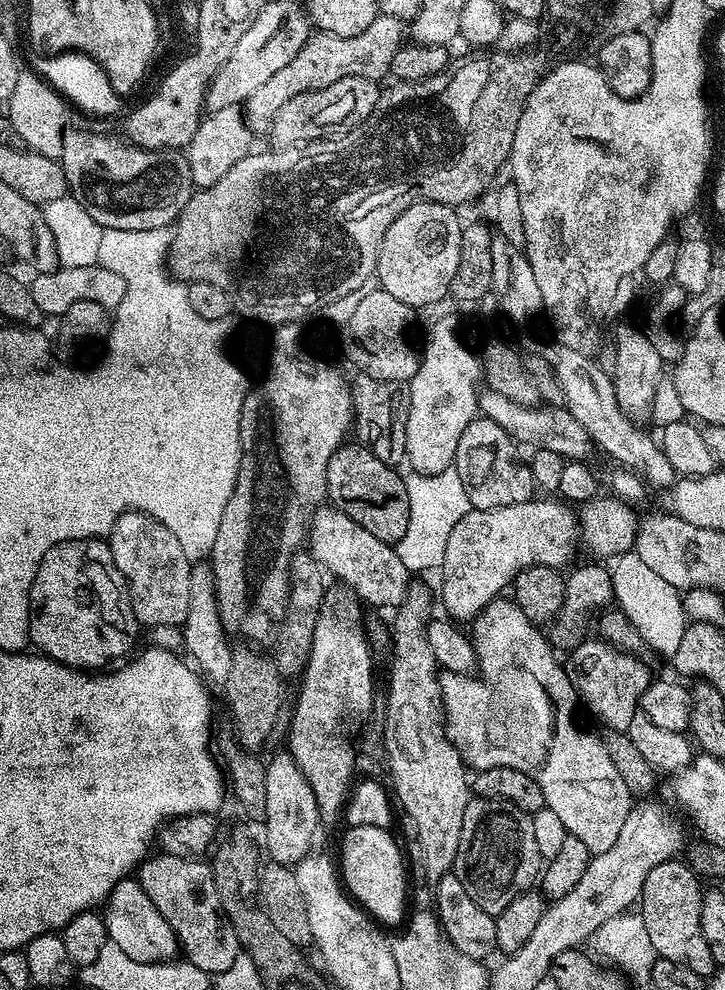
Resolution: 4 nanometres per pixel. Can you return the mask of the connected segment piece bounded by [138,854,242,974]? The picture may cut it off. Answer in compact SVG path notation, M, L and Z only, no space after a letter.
M149 855L138 869L138 881L146 897L173 928L179 951L187 963L209 974L230 969L242 954L242 949L234 934L234 926L224 914L216 878L203 859Z

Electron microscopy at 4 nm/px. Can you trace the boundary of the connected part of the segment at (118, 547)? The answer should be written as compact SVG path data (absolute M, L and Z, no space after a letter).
M123 512L106 537L115 566L128 587L129 602L140 626L180 626L190 610L190 574L192 564L178 538L162 522L144 512Z

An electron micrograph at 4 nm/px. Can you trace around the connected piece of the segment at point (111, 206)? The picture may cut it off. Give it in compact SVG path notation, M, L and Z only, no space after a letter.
M75 126L69 127L64 134L64 145L59 162L65 170L68 179L68 187L71 195L79 199L80 204L94 218L94 222L100 224L101 229L113 228L114 230L158 230L159 228L167 229L175 225L177 218L180 216L184 207L188 205L189 198L194 194L194 185L192 183L192 171L188 165L188 157L180 150L157 150L155 148L140 148L127 139L116 136L103 136L100 132L83 132Z

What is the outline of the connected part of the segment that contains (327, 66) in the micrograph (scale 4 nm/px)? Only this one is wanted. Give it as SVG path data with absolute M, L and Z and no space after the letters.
M377 15L376 21L370 25L365 32L353 36L353 38L342 38L335 36L332 33L315 33L309 37L307 43L304 44L302 50L294 56L294 61L278 70L269 81L256 90L253 95L244 103L245 120L249 128L255 133L269 131L275 120L281 106L286 104L288 100L292 100L294 96L301 93L313 92L316 89L322 89L342 78L346 77L362 77L375 80L377 82L383 81L383 76L386 77L391 73L392 63L394 62L394 54L405 43L406 40L406 24L405 21L398 18L390 18L389 16Z

